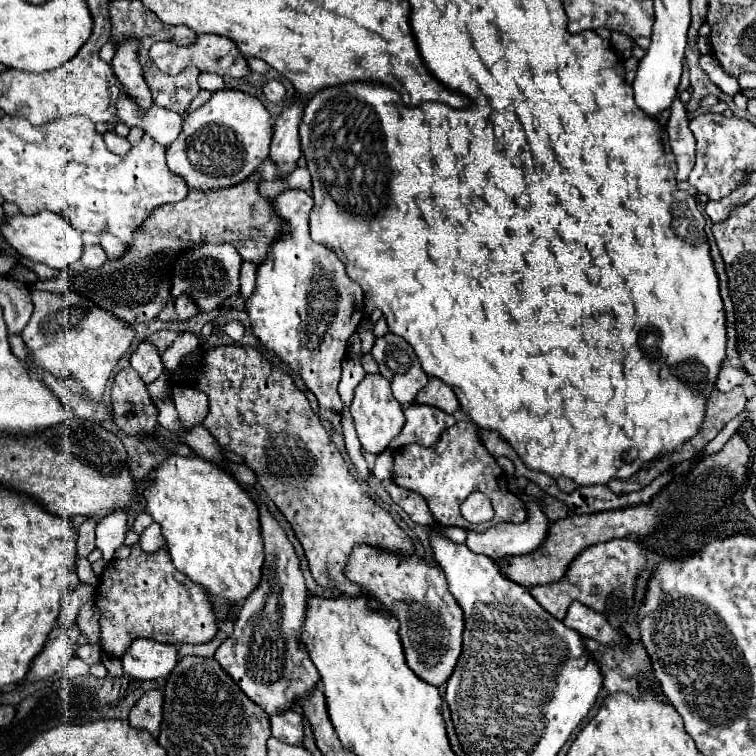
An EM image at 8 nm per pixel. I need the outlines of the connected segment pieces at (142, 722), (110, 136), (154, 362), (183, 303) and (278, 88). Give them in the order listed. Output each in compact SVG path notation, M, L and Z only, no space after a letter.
M161 690L147 692L133 706L133 710L129 714L129 724L133 728L141 728L141 730L147 730L153 736L157 736L159 724L161 724L161 706L163 706L163 692Z
M105 132L103 134L103 138L105 138L105 144L107 144L107 148L111 150L111 152L115 152L115 154L125 154L129 148L131 148L131 144L129 144L129 140L127 138L121 138L121 136L117 136L115 132Z
M147 342L139 344L139 348L133 352L131 368L141 376L141 380L145 384L155 382L161 376L161 372L165 370L163 362L161 362L161 356L157 354L157 348L147 344Z
M179 296L179 298L175 300L175 312L177 312L177 320L179 320L179 322L185 322L187 318L193 318L193 316L197 314L197 306L189 300L189 296L187 296L187 298L185 298L185 296L183 296L183 298Z
M269 80L265 86L263 86L263 94L265 98L271 102L271 104L281 104L285 100L285 86L279 82L279 80Z

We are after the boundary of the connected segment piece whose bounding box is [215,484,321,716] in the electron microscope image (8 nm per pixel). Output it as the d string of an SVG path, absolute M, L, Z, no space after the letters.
M245 484L243 488L253 492L253 500L259 506L267 560L263 566L261 584L243 602L235 630L215 652L215 660L255 704L259 704L269 716L275 716L309 696L321 676L307 656L307 648L303 648L299 640L299 632L303 630L303 620L307 616L307 588L295 550L283 528L269 514L267 506L261 504L255 490Z

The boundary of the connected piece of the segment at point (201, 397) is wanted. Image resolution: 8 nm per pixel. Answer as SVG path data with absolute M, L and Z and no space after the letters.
M190 385L173 388L173 404L179 412L179 422L185 428L199 426L203 422L203 416L207 416L207 396Z

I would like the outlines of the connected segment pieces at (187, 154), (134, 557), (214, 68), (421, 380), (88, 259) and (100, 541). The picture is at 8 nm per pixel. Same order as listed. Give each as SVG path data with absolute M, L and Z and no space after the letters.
M219 90L187 116L179 138L167 148L167 166L183 176L189 188L223 188L243 182L269 154L273 128L265 106L239 90Z
M139 542L131 546L127 560L113 560L107 564L97 586L97 608L101 612L101 648L121 658L135 638L151 638L167 644L201 644L215 638L219 632L213 602L205 588L189 580L177 580L169 552L159 548L147 554Z
M215 34L197 36L197 40L189 46L157 42L151 46L149 56L157 64L157 68L165 74L179 74L185 66L197 66L201 72L215 72L219 76L231 76L231 78L247 78L251 72L245 56L239 52L239 48L235 48L235 42L227 40L225 36L215 36Z
M393 332L375 338L371 354L379 364L379 372L391 382L393 396L399 404L409 404L429 380L415 350Z
M83 234L83 244L85 244L85 250L81 256L83 268L101 268L107 262L107 254L99 246L99 236Z
M115 508L99 520L99 524L97 524L97 548L103 552L105 560L115 558L115 550L123 544L125 534L127 534L125 508Z

